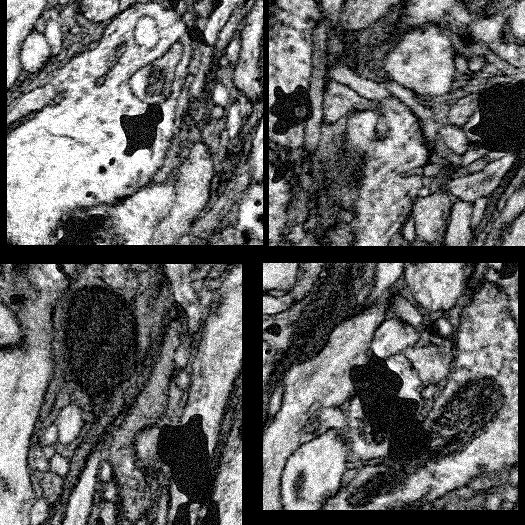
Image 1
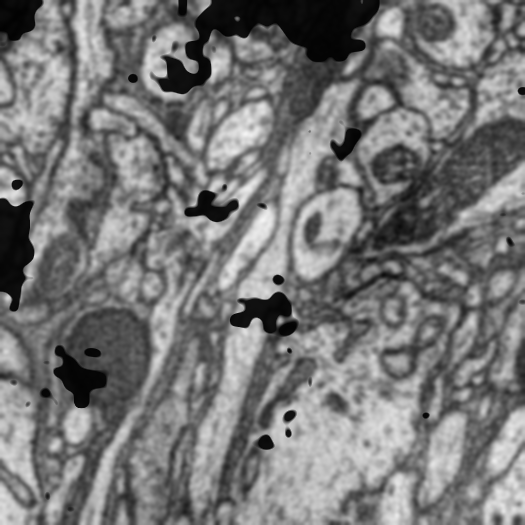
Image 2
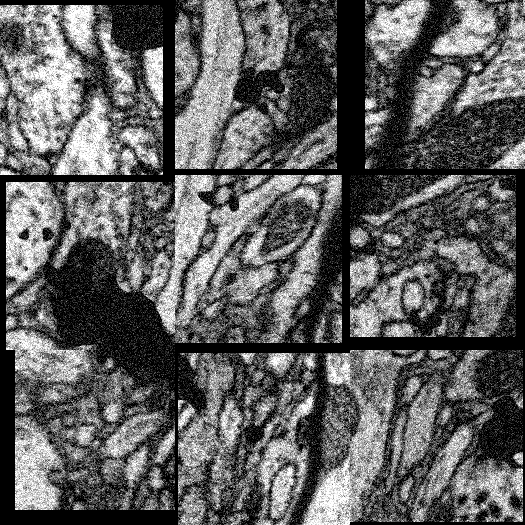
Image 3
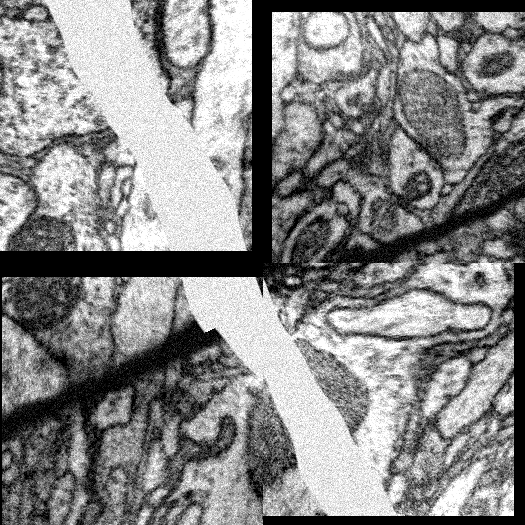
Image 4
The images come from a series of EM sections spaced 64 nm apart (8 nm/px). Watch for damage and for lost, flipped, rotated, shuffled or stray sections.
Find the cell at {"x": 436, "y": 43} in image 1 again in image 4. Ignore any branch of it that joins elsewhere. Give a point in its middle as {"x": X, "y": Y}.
{"x": 185, "y": 35}

